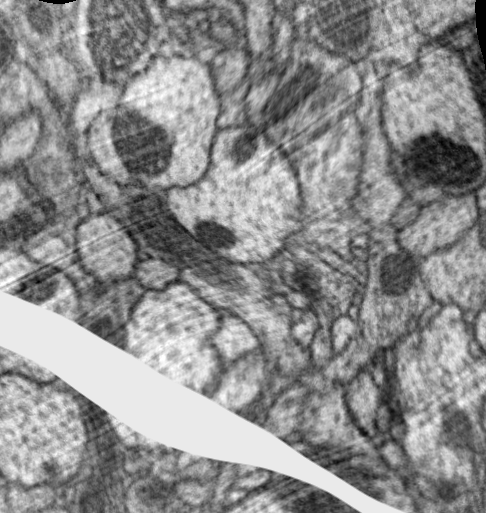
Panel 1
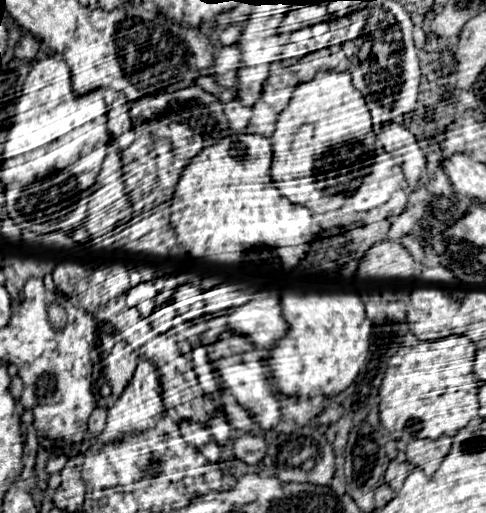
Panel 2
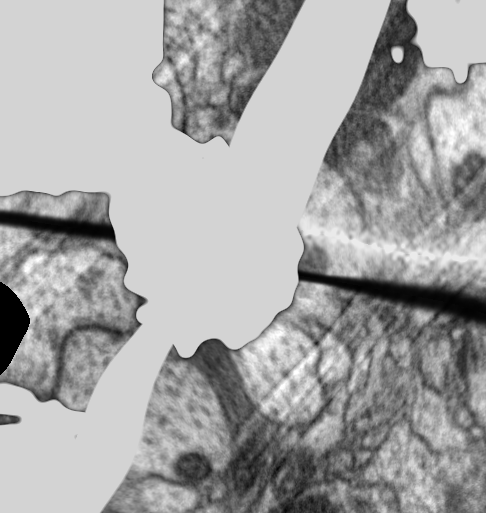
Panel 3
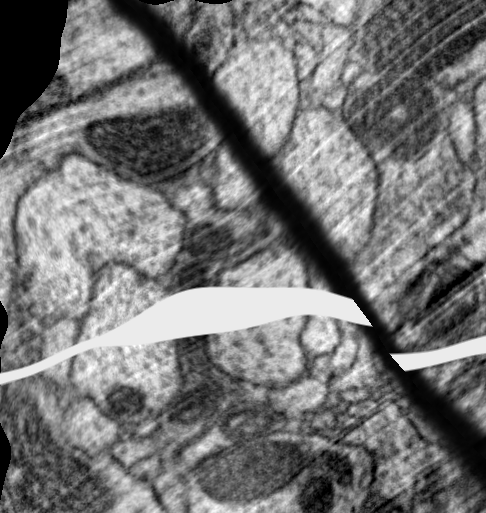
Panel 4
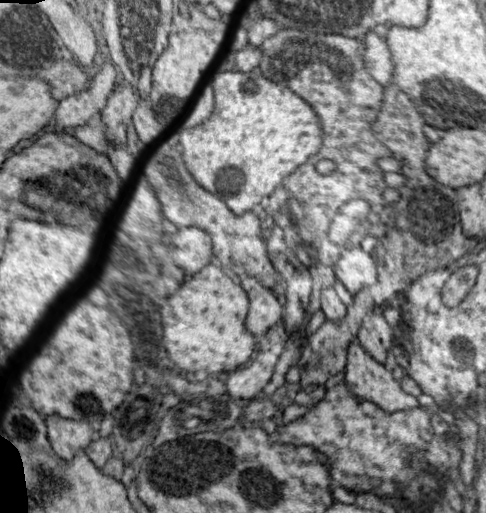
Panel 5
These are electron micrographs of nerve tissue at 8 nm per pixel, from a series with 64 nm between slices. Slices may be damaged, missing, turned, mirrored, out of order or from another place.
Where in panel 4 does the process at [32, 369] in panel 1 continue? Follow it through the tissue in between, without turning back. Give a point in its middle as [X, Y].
[94, 212]

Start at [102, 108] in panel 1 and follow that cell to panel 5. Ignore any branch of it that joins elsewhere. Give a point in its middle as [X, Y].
[120, 110]

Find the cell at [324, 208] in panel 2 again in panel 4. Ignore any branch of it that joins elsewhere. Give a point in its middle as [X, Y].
[254, 105]

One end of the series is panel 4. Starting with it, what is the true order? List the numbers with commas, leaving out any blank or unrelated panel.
4, 3, 5, 2, 1

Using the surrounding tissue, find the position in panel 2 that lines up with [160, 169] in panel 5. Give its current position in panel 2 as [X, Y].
[339, 250]

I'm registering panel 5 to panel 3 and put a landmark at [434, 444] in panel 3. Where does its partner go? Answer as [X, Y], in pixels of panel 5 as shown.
[384, 408]

